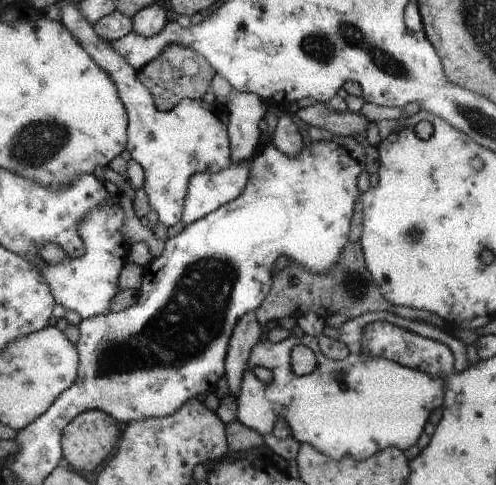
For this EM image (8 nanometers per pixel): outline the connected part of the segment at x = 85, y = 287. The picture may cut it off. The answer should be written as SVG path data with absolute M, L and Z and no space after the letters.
M114 198L114 204L102 206L98 210L92 210L82 222L80 222L80 236L86 254L72 259L66 256L64 260L58 260L58 264L48 264L40 254L38 256L26 256L18 254L36 268L36 272L46 280L50 292L56 304L61 304L66 310L77 312L78 316L88 319L100 314L108 314L110 304L114 296L120 291L118 288L118 276L122 267L127 263L131 242L124 237L122 228L125 223L125 213L120 206L119 200Z

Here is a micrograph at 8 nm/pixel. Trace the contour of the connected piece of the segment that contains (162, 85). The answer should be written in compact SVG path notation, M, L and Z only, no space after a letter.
M170 44L152 62L137 70L136 76L152 94L156 108L169 111L182 99L203 100L203 96L211 89L210 83L216 73L200 54L194 52L194 48Z

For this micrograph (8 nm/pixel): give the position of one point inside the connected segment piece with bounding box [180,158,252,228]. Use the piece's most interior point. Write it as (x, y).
(207, 192)

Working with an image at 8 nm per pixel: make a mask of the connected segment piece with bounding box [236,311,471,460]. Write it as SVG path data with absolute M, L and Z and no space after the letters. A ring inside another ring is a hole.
M393 312L366 313L348 319L340 328L329 325L323 328L324 336L344 342L348 347L348 358L340 362L328 360L320 351L318 338L308 334L302 337L291 334L278 343L265 338L254 344L236 397L238 421L264 437L273 432L277 420L282 418L290 429L290 436L296 438L299 444L310 444L336 460L348 456L352 456L354 460L366 460L388 446L396 446L400 450L412 448L422 436L432 410L443 406L444 386L436 376L428 376L424 372L420 374L418 370L400 366L386 358L362 360L362 332L368 324L376 321L393 324L408 332L420 332L420 336L425 339L447 346L453 354L456 372L465 371L471 366L466 356L466 344L449 330L426 322L414 322L411 318L399 317ZM298 344L308 346L316 356L316 370L312 374L299 376L292 370L290 352ZM254 366L268 369L272 373L271 382L265 383L258 379L251 371Z

